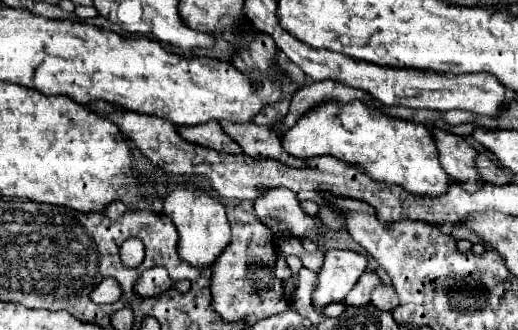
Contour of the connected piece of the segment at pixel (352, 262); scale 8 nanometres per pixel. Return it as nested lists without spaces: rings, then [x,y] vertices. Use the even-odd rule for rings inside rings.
[[[329,250],[325,254],[325,264],[317,274],[319,282],[313,292],[315,310],[321,312],[327,304],[341,302],[365,270],[367,256],[351,250]]]

